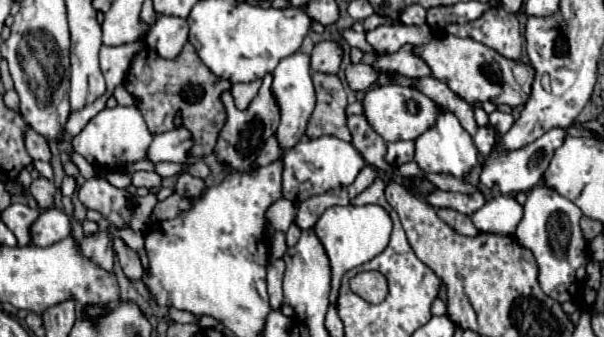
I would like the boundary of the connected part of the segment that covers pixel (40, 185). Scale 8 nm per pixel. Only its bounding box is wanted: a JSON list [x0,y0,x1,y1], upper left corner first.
[29,178,55,208]

